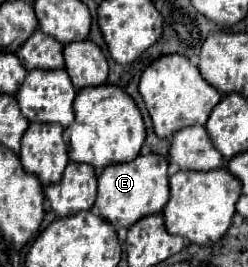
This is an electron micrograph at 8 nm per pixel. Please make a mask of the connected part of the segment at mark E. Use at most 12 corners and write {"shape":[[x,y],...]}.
{"shape":[[147,153],[99,175],[95,207],[115,227],[161,213],[167,157]]}

